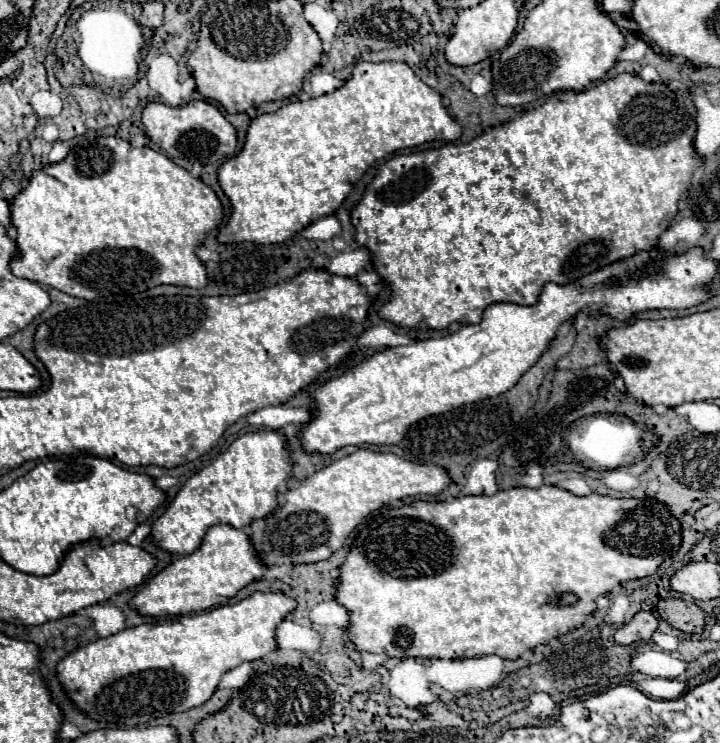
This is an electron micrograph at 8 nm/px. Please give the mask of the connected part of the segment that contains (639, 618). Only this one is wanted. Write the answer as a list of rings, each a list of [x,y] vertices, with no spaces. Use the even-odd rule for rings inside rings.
[[[638,612],[628,624],[614,632],[616,644],[632,644],[636,640],[648,640],[652,632],[658,628],[658,620],[652,612]]]

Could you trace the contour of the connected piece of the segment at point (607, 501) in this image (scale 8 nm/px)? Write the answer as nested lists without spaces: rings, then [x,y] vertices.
[[[542,486],[538,490],[530,488],[508,488],[500,490],[492,496],[462,496],[450,498],[444,502],[424,502],[416,500],[402,508],[384,508],[364,520],[358,526],[354,544],[340,566],[336,602],[350,612],[350,622],[346,634],[358,652],[374,652],[388,654],[392,658],[442,658],[442,660],[464,660],[464,658],[480,658],[496,654],[506,660],[516,660],[524,654],[524,650],[534,648],[538,644],[548,644],[558,634],[566,634],[568,630],[580,626],[588,614],[596,610],[594,600],[600,594],[610,592],[614,586],[652,576],[656,568],[670,558],[682,542],[678,520],[666,510],[664,504],[654,500],[638,500],[638,498],[610,498],[610,496],[574,496],[568,490],[556,486]]]

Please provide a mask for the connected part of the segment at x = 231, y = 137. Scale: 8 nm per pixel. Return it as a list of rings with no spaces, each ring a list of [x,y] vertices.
[[[192,100],[178,108],[166,106],[162,102],[150,102],[142,110],[142,124],[146,136],[172,158],[188,158],[200,164],[214,164],[232,156],[238,146],[234,126],[220,114],[216,106],[206,100]]]

